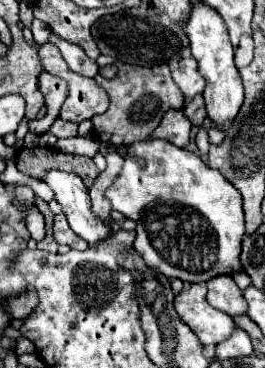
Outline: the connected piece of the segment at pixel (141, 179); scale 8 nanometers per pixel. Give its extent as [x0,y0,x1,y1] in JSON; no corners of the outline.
[107,139,245,283]

